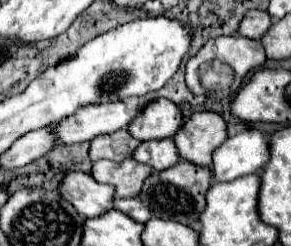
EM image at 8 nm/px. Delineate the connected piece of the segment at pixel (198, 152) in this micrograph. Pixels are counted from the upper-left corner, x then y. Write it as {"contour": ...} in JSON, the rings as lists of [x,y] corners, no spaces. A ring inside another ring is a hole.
{"contour":[[[199,111],[183,119],[173,141],[179,155],[195,165],[211,165],[211,153],[227,139],[227,125],[221,115]]]}

